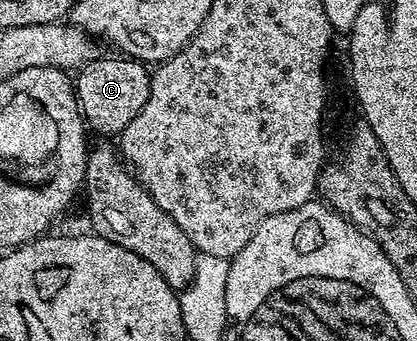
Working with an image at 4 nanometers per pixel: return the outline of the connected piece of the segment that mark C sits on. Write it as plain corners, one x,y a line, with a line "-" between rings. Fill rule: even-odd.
119,54
111,55
115,56
104,55
84,64
73,80
75,97
79,99
86,127
92,133
100,132
103,138
118,137
125,126
129,126
129,122
141,114
141,106
145,106
145,101
149,99
151,85
151,72
144,61
124,58

